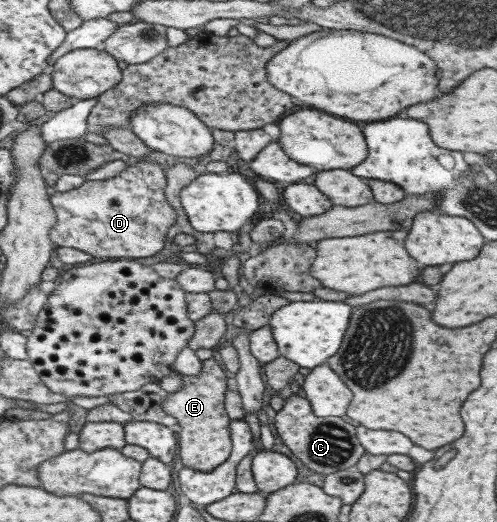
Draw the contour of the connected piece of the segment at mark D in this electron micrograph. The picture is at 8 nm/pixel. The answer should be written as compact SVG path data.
M128 160L127 166L115 177L103 181L84 181L84 183L65 191L51 192L49 203L55 213L55 224L49 228L49 237L57 246L79 249L93 258L109 260L133 260L155 255L164 248L167 228L175 221L175 210L165 201L166 173L150 160Z

